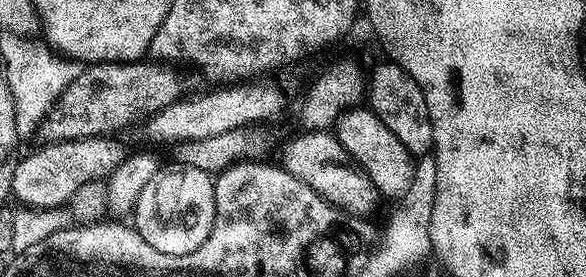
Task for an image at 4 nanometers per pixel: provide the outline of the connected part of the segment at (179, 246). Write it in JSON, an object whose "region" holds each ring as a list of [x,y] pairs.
{"region":[[[167,167],[144,186],[139,206],[131,212],[132,223],[141,237],[163,254],[178,256],[195,250],[211,234],[217,213],[214,177],[198,168]]]}

